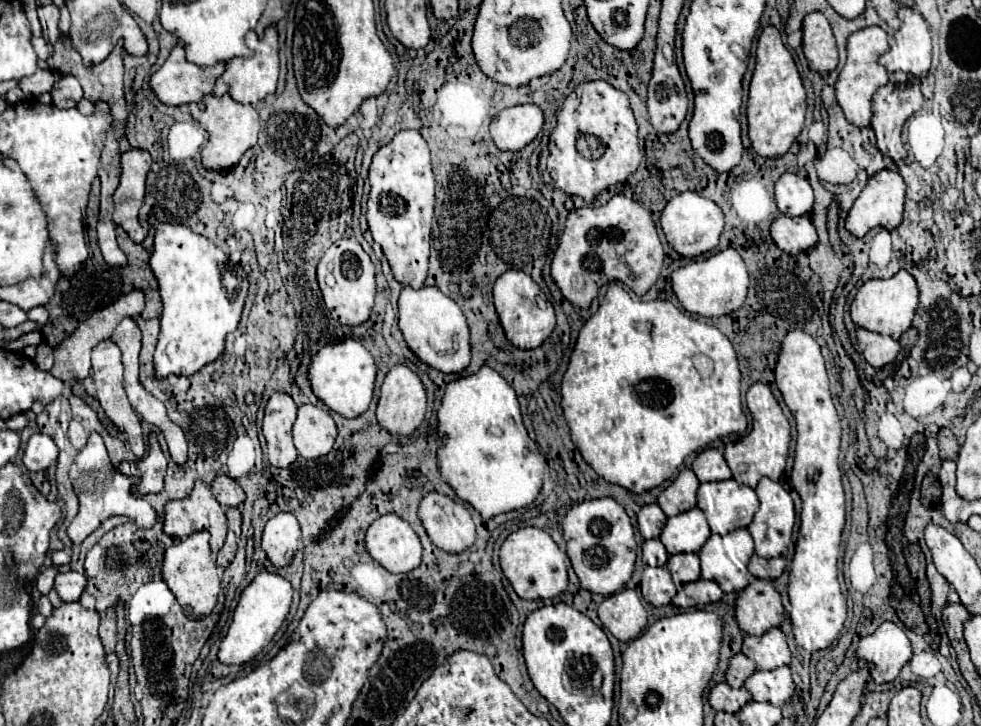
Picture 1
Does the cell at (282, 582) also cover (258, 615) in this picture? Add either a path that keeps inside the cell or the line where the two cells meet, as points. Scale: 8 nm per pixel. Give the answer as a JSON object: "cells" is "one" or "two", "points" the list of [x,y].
{"cells":"one","points":[[269,599]]}

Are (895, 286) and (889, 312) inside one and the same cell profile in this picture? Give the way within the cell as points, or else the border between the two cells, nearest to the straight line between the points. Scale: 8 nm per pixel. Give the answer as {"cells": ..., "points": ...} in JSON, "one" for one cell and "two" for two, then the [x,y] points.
{"cells":"one","points":[[885,299]]}

